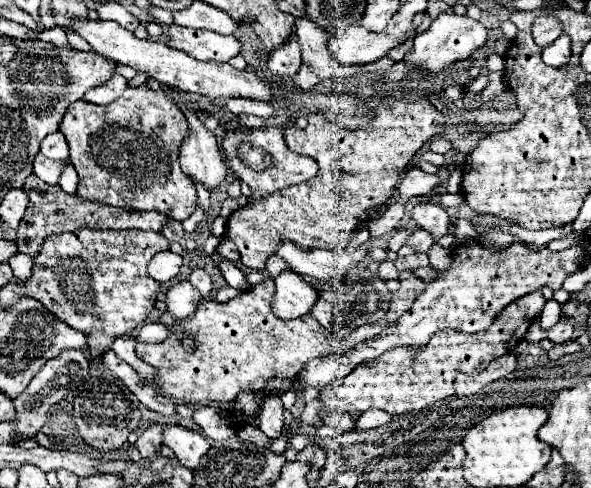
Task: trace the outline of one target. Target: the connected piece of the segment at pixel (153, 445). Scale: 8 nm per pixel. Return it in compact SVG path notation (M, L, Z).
M153 424L149 426L135 442L135 448L141 452L143 458L151 458L159 452L159 448L163 446L163 428L161 424Z

